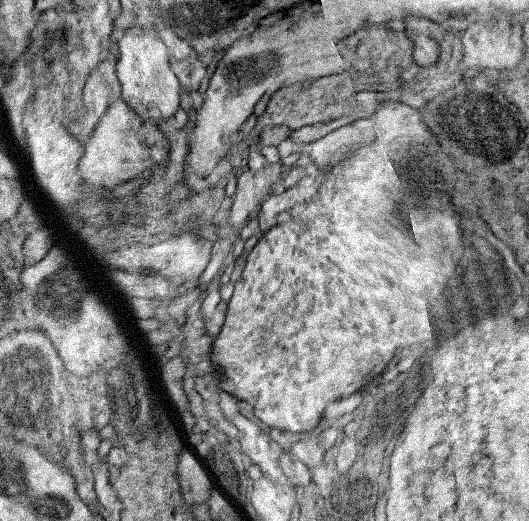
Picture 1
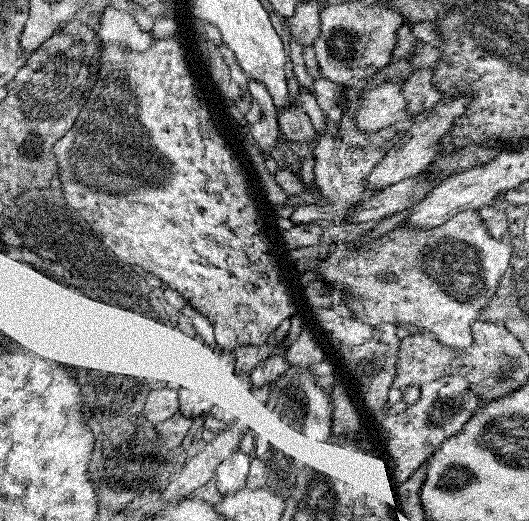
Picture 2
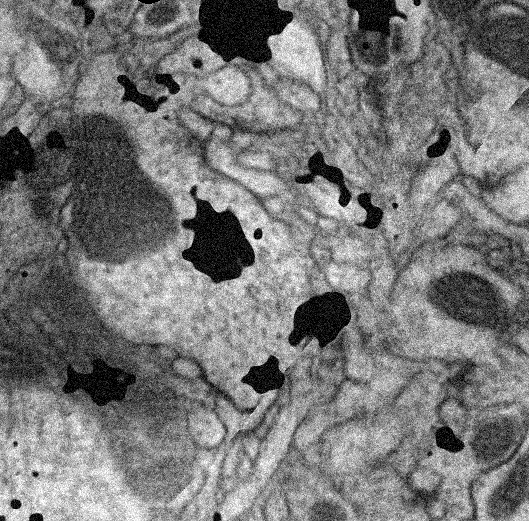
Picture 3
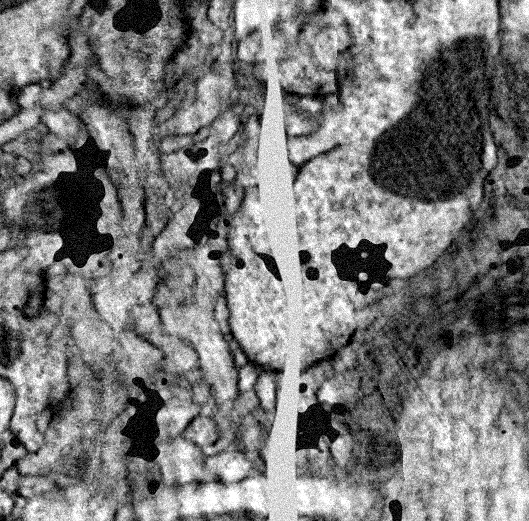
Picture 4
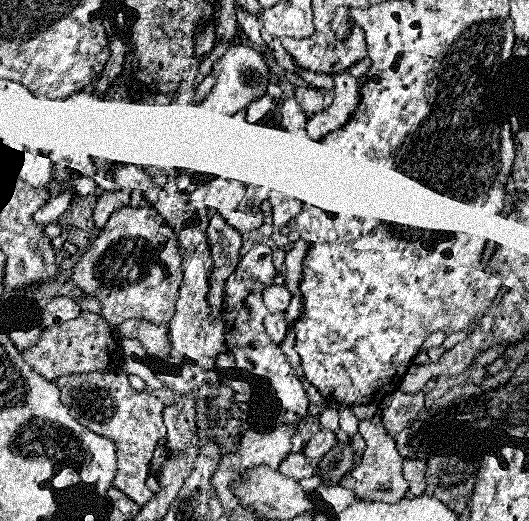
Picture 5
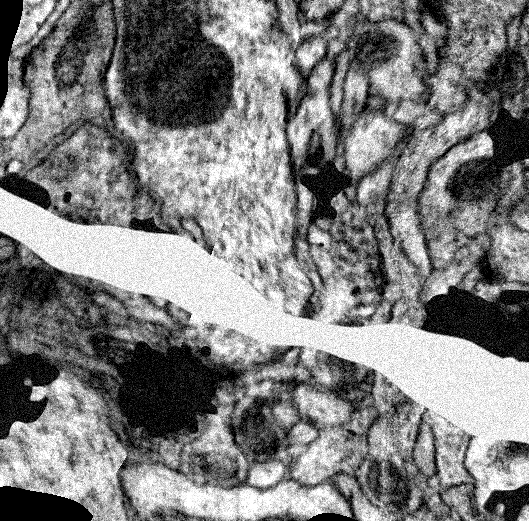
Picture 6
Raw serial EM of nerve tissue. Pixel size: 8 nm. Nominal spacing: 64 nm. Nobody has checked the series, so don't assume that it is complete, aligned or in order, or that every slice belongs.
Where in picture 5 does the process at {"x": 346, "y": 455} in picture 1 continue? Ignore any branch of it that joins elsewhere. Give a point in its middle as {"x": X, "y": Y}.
{"x": 397, "y": 408}

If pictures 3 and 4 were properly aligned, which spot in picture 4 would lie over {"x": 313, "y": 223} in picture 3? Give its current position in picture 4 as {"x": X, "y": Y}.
{"x": 224, "y": 180}

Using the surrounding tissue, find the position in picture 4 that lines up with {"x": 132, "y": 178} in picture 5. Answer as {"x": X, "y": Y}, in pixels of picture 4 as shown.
{"x": 106, "y": 133}

